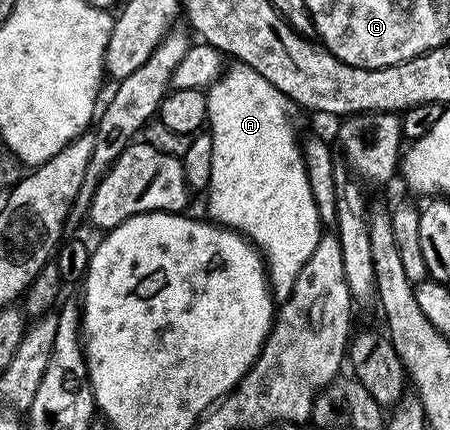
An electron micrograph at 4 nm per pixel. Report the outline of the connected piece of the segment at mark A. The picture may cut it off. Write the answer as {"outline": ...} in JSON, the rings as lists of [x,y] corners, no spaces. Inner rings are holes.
{"outline":[[[233,61],[231,65],[232,67],[229,70],[227,67],[220,77],[211,83],[206,90],[206,130],[210,135],[211,143],[211,150],[208,156],[208,180],[206,183],[206,189],[208,189],[208,210],[212,213],[214,221],[221,222],[221,227],[235,230],[237,234],[247,239],[259,251],[263,261],[266,263],[266,275],[271,289],[277,295],[287,296],[292,293],[292,285],[296,282],[296,275],[300,273],[301,268],[307,264],[312,255],[312,246],[314,244],[312,233],[322,228],[322,221],[318,214],[315,200],[311,196],[311,188],[307,178],[308,169],[305,166],[298,142],[296,146],[296,134],[292,131],[291,120],[288,119],[288,109],[290,109],[288,99],[284,95],[279,94],[265,78],[258,76],[258,72],[254,72],[254,68],[250,68],[244,62]]]}

